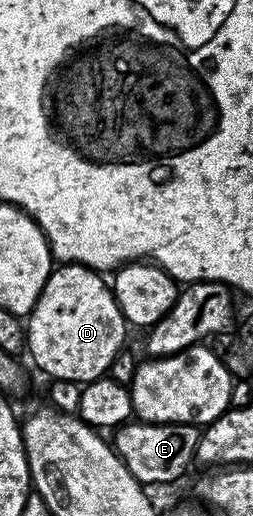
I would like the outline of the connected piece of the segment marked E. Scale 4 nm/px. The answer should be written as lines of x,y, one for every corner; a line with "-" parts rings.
125,423
115,430
114,448
124,461
124,466
134,475
134,479
145,487
156,485
159,481
174,481
196,457
196,448
202,433
195,425
150,425
147,423

